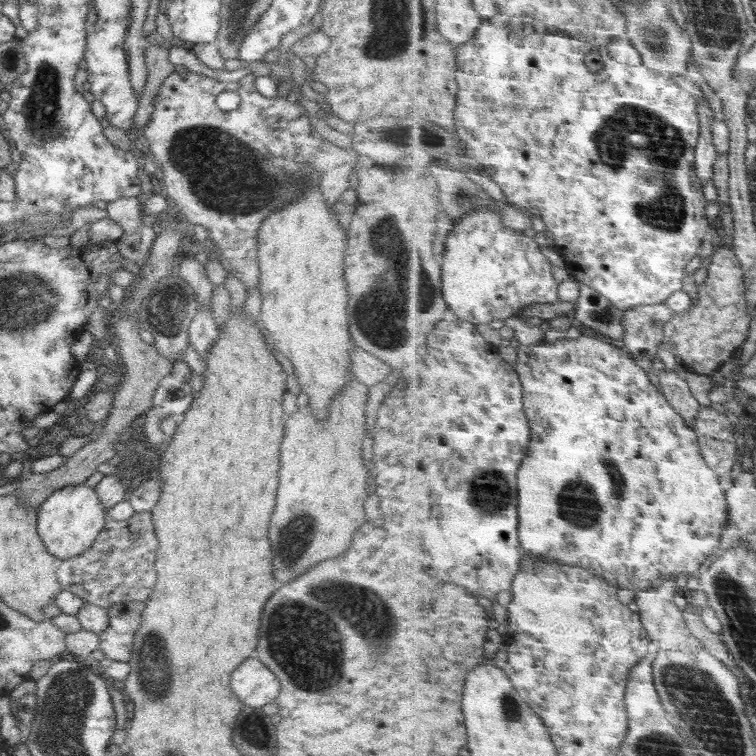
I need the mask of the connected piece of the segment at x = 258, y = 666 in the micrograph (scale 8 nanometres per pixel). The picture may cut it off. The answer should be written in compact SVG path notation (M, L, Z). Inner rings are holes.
M246 658L236 670L232 670L230 678L230 688L252 708L275 702L280 694L278 677L256 658Z

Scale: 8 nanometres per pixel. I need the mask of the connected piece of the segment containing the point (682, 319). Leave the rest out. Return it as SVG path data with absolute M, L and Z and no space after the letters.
M717 247L714 259L709 265L708 278L699 288L699 301L686 310L675 314L665 326L665 341L675 344L677 355L683 360L684 366L689 372L700 375L713 375L731 359L737 358L740 346L746 344L750 336L750 324L752 316L749 313L749 298L747 272L744 270L743 262L734 247Z

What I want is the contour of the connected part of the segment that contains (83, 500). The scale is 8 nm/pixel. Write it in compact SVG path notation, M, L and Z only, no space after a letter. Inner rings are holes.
M84 483L65 486L49 494L36 512L38 534L46 550L58 560L72 558L88 550L105 526L107 516L95 490Z

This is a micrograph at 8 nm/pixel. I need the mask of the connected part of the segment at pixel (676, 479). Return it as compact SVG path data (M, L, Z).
M584 331L584 333L578 338L566 338L558 339L557 341L542 341L537 345L521 345L518 348L518 361L514 366L515 370L519 372L521 379L523 380L524 386L524 400L525 400L525 410L530 417L530 424L532 427L532 444L530 455L528 455L521 466L519 472L519 493L520 493L520 504L519 504L519 512L521 517L521 526L520 526L520 538L523 542L523 552L526 554L527 560L542 560L542 561L560 561L569 565L576 565L584 567L585 569L591 569L593 571L606 571L611 572L613 574L624 574L624 576L629 577L630 579L636 581L638 579L656 581L664 580L664 582L670 582L669 580L672 578L678 578L680 574L686 574L689 572L691 574L699 574L703 569L705 569L705 565L709 562L710 559L716 558L718 554L716 552L721 552L719 546L721 546L721 541L723 538L723 533L725 529L728 527L726 525L726 521L728 522L728 510L729 510L729 502L727 501L727 493L722 489L722 484L720 484L720 475L717 472L714 472L712 468L710 468L710 464L706 462L706 458L704 458L704 454L702 454L702 450L700 450L700 438L698 438L698 434L696 434L696 430L692 428L687 423L687 420L683 418L682 415L679 414L679 411L676 410L674 406L667 400L666 394L663 393L658 386L654 386L654 382L650 380L650 376L648 376L648 372L644 370L643 366L640 366L635 358L632 358L631 352L626 350L625 348L619 348L615 346L613 343L604 342L604 340L598 340L598 338L593 338L593 334L588 331Z

